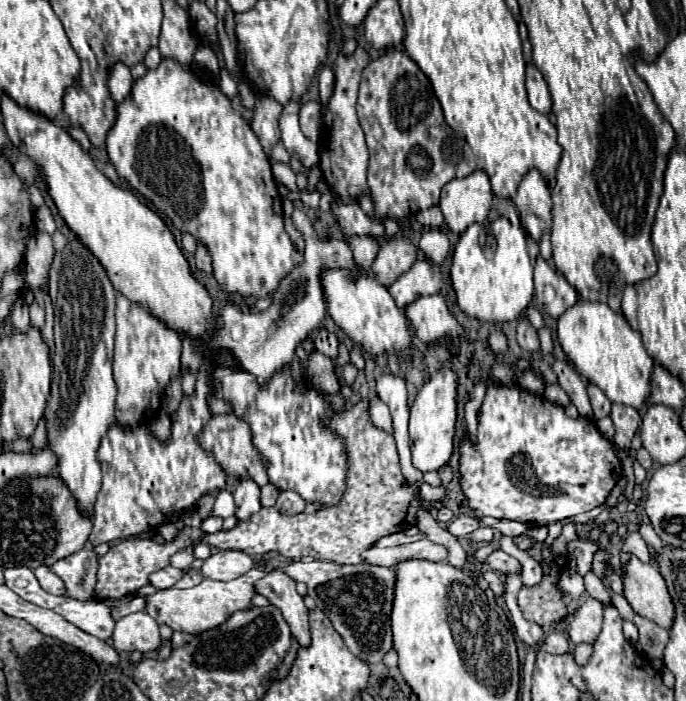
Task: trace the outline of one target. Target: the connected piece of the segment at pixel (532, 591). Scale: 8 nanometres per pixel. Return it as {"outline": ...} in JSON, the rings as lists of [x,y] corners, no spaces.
{"outline":[[[553,572],[551,576],[543,576],[539,586],[521,588],[519,608],[525,616],[525,620],[545,626],[551,622],[559,622],[567,616],[567,608],[561,602],[561,594],[555,588],[557,580],[559,580],[559,574]]]}

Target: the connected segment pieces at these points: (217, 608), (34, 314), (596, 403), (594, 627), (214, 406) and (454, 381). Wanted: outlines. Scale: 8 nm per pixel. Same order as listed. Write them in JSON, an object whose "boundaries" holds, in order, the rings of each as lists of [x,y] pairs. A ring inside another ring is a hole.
{"boundaries":[[[[251,568],[249,572],[245,572],[243,576],[229,580],[229,582],[215,582],[215,580],[207,580],[203,578],[203,582],[199,586],[193,588],[167,588],[167,590],[157,590],[151,596],[145,596],[145,612],[149,616],[153,616],[157,620],[157,624],[167,624],[171,630],[181,630],[181,632],[189,632],[189,634],[197,634],[197,632],[205,632],[209,628],[215,628],[217,624],[221,624],[221,620],[225,620],[225,616],[237,612],[237,610],[245,610],[249,608],[249,602],[253,598],[253,584],[265,576],[265,570],[261,568]]],[[[30,304],[29,315],[31,325],[42,328],[45,324],[45,310],[39,304]]],[[[589,384],[587,391],[589,398],[591,398],[591,406],[593,406],[595,418],[599,420],[599,418],[609,416],[609,412],[611,412],[611,400],[603,394],[603,390],[599,386],[595,386],[595,384]]],[[[585,596],[573,614],[569,626],[569,640],[573,644],[581,642],[593,644],[597,632],[601,632],[601,620],[603,620],[603,604],[591,596]]],[[[209,396],[207,400],[209,400],[209,408],[211,408],[213,414],[229,414],[229,412],[233,412],[233,406],[227,400],[223,400],[223,398]]],[[[443,368],[433,374],[421,390],[417,392],[411,404],[411,418],[409,418],[409,436],[411,436],[411,454],[413,466],[421,472],[439,470],[443,464],[449,462],[453,454],[453,438],[455,438],[455,420],[457,420],[457,388],[459,378],[451,368]]]]}

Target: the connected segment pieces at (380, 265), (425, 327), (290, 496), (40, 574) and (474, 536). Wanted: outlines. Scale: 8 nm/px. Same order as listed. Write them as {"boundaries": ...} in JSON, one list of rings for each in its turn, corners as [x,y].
{"boundaries":[[[[409,238],[381,242],[381,250],[373,262],[371,272],[383,286],[391,286],[401,274],[405,274],[417,260],[419,248]]],[[[441,294],[417,296],[413,302],[405,306],[405,316],[415,328],[417,338],[423,344],[433,344],[441,340],[463,338],[465,328],[451,314],[445,298]]],[[[287,490],[287,492],[279,494],[275,508],[279,512],[285,512],[285,514],[299,514],[303,510],[303,504],[301,504],[301,500],[299,500],[299,496],[295,492]]],[[[39,566],[35,570],[35,576],[37,576],[37,580],[39,580],[39,584],[41,584],[41,588],[45,592],[49,592],[49,594],[65,594],[65,586],[61,584],[61,580],[47,566]]],[[[479,527],[477,530],[469,534],[469,538],[473,542],[491,541],[494,537],[494,530],[490,527]]]]}

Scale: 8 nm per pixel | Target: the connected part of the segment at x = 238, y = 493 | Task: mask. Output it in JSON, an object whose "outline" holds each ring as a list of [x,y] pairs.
{"outline":[[[241,478],[237,490],[235,490],[235,504],[237,504],[237,512],[235,516],[239,520],[247,520],[253,512],[257,512],[261,508],[261,500],[259,500],[259,486],[253,478]]]}

